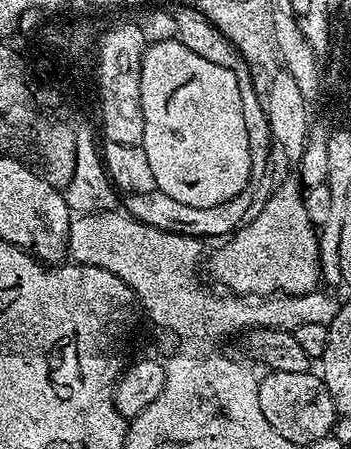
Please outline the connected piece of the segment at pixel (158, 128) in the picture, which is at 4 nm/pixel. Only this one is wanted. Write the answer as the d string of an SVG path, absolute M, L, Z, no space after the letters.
M176 39L150 43L145 49L145 56L141 60L141 109L143 110L143 138L140 145L144 148L151 174L155 174L157 190L170 195L176 202L185 206L213 207L219 203L227 203L240 192L246 191L251 184L251 153L247 142L247 126L243 114L243 102L239 98L239 82L235 82L233 70L222 66L215 66L212 62L192 53L187 46Z

